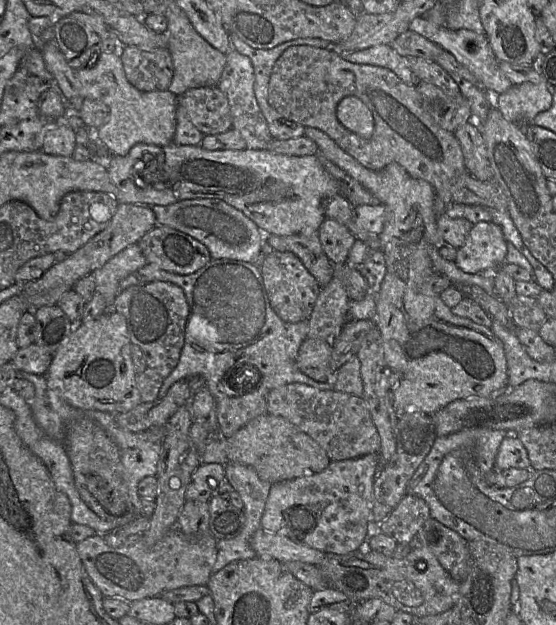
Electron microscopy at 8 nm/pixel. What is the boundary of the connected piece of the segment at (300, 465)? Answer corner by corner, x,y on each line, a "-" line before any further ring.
269,414
260,415
227,439
231,462
252,467
260,479
276,483
320,473
332,462
323,448
287,419

